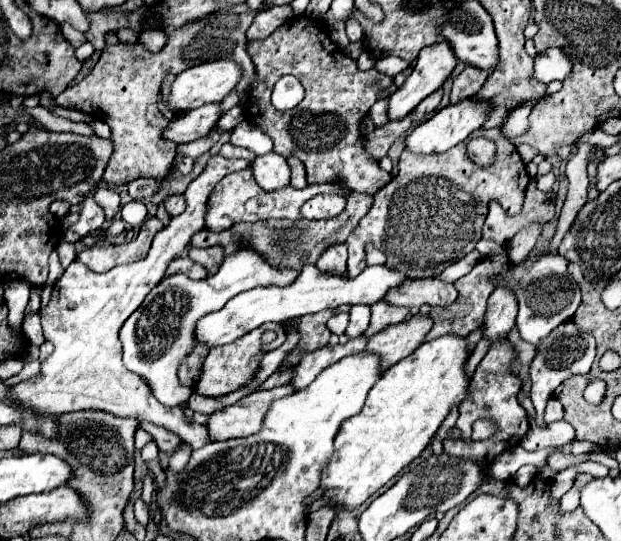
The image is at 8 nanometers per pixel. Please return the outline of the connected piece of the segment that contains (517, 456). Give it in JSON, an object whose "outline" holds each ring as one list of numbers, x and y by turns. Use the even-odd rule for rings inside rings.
{"outline":[[518,445,494,459,490,467,490,476,497,480,509,480,523,465,544,466,550,450,554,450,554,448,544,448,540,452,527,452]]}

